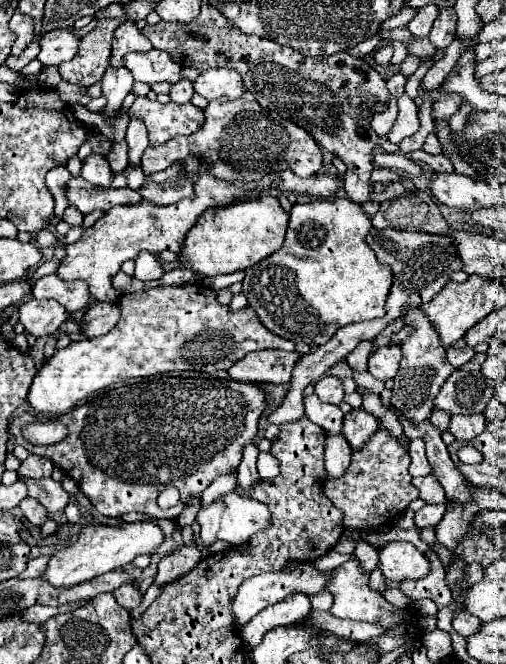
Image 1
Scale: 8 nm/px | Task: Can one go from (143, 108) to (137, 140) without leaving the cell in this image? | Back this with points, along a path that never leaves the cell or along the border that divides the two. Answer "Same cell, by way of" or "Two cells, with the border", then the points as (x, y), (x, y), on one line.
Two cells, with the border (130, 118), (135, 117), (138, 119), (142, 119), (142, 121), (144, 121), (148, 130), (149, 146)

